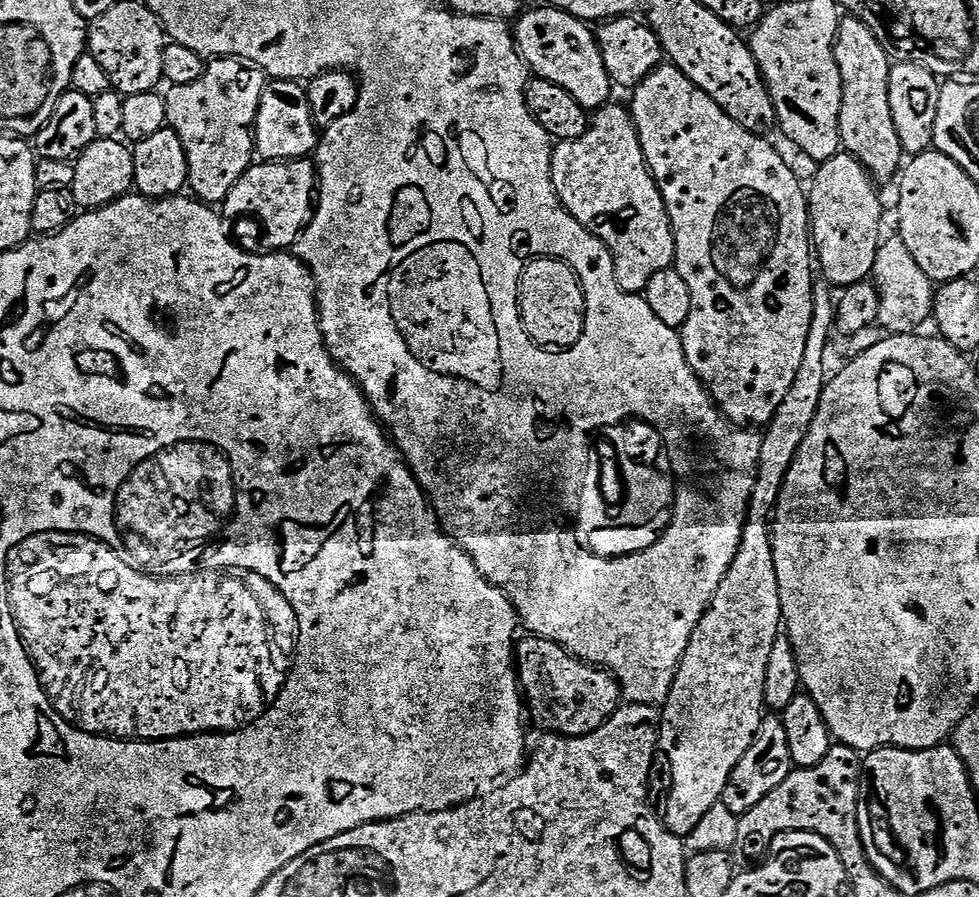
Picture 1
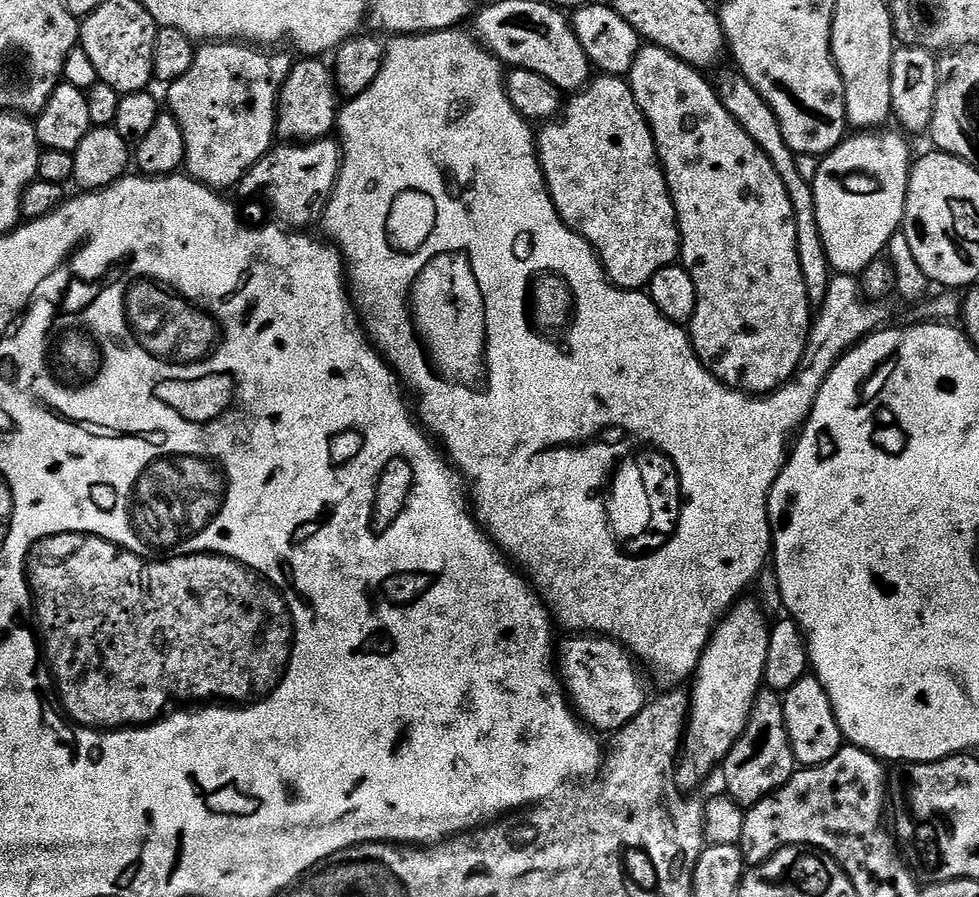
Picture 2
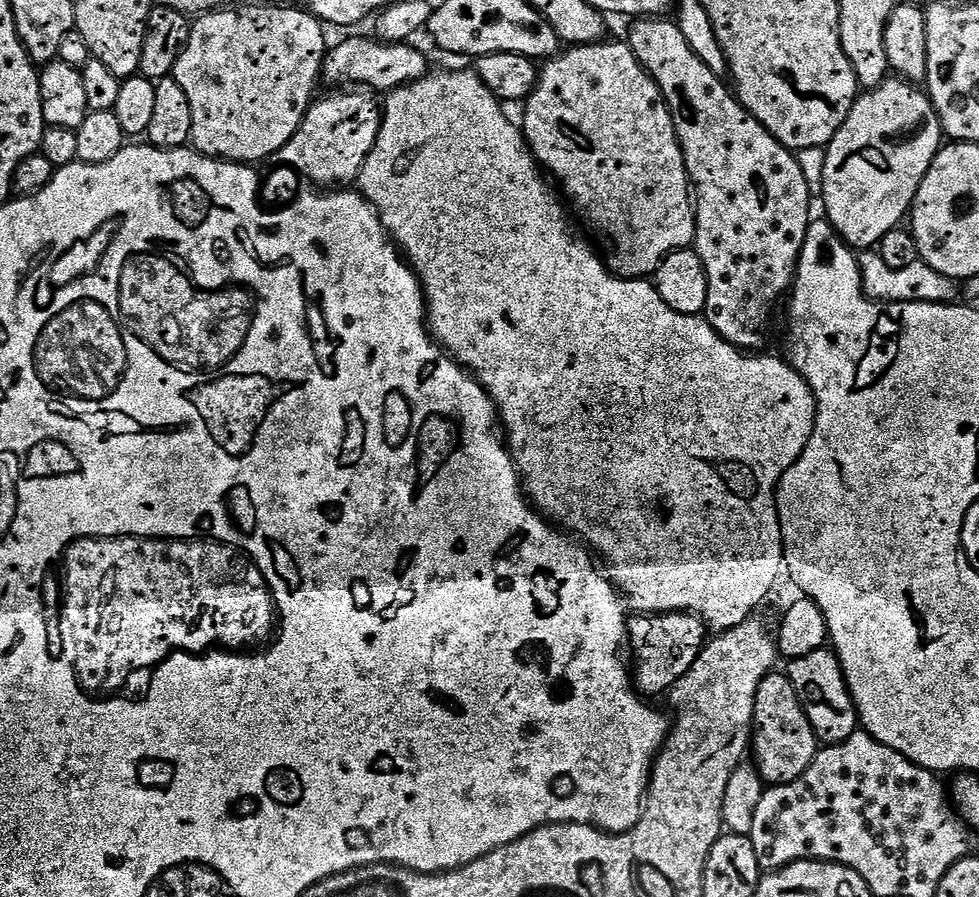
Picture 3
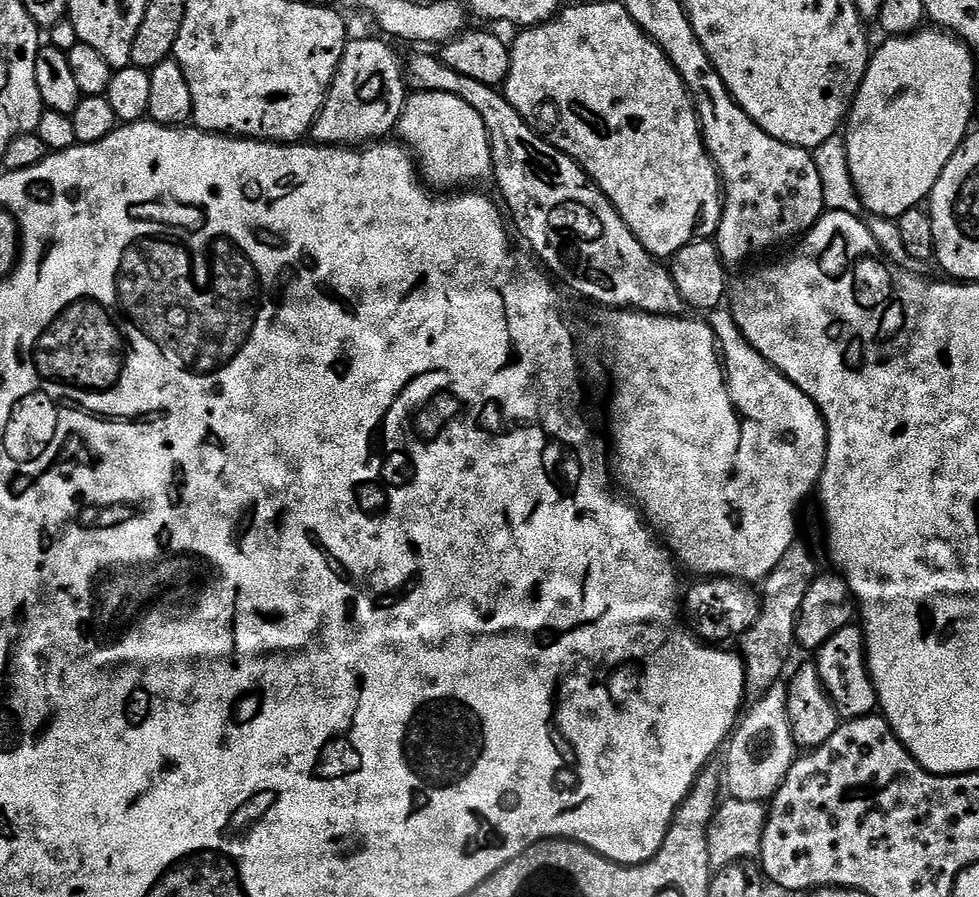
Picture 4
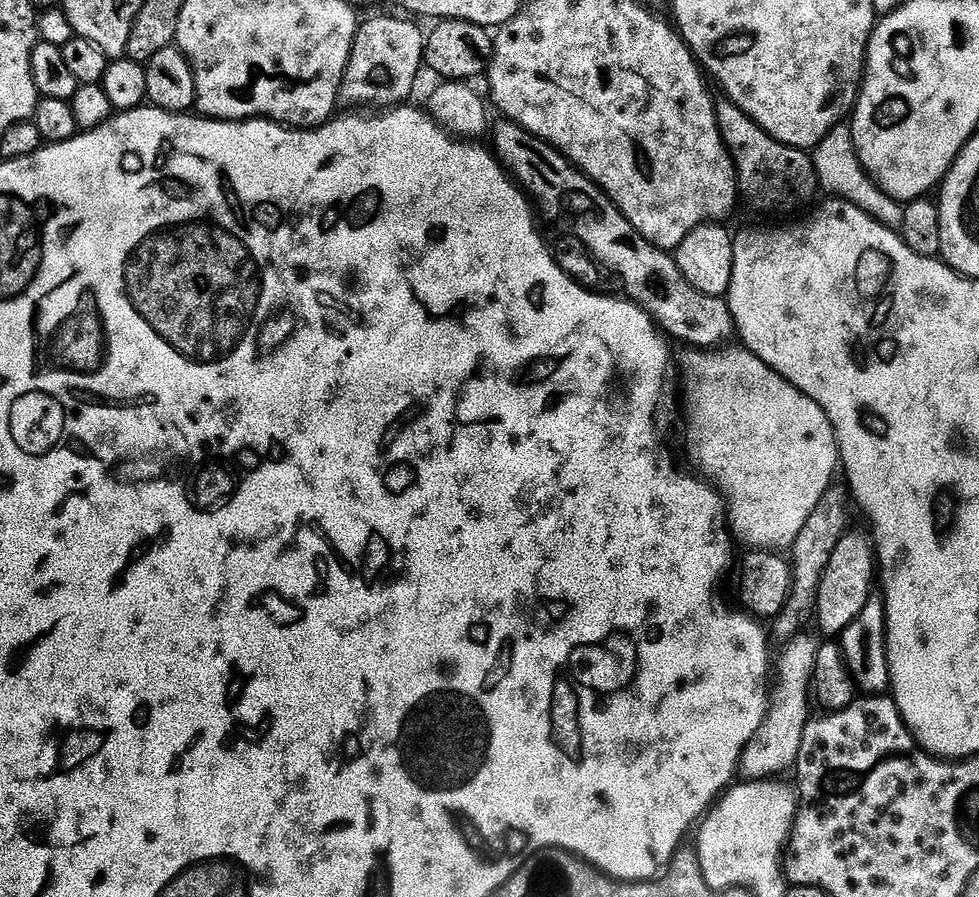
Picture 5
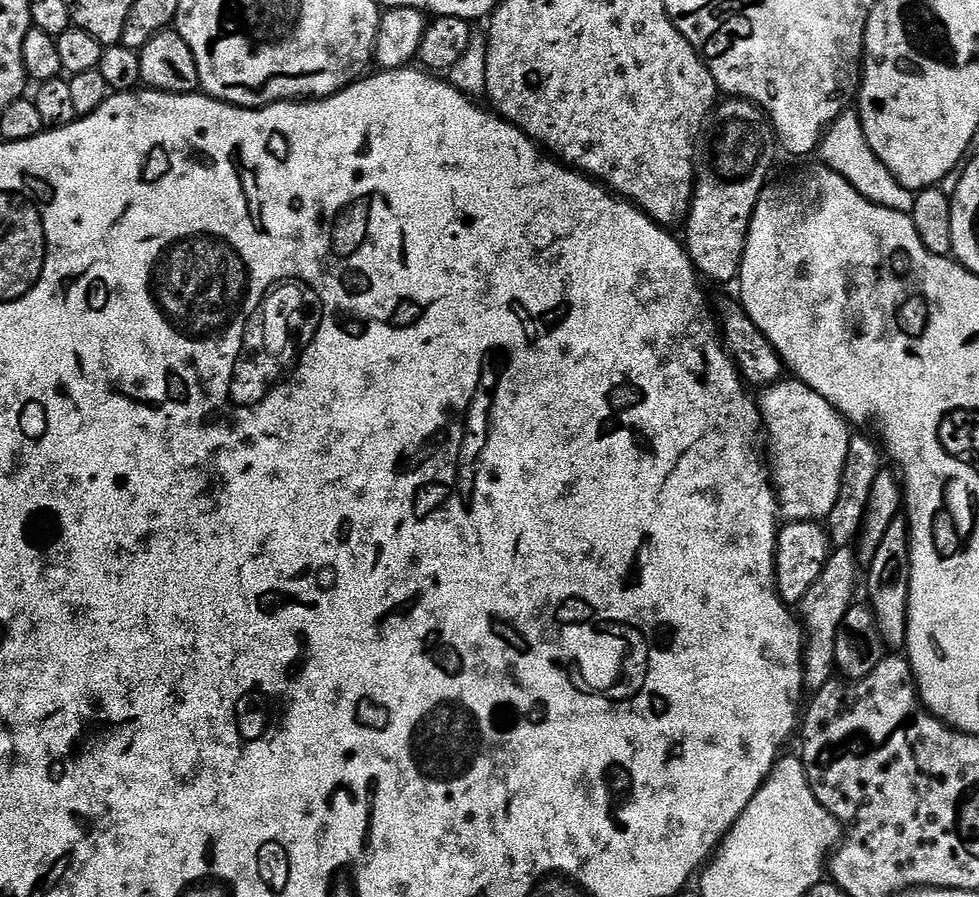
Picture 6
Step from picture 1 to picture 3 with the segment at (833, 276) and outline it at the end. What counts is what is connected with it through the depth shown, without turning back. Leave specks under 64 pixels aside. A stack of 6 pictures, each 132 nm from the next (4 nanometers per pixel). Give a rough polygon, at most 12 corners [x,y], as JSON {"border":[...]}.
{"border":[[915,83],[865,91],[826,145],[824,208],[856,250],[909,215],[942,147]]}

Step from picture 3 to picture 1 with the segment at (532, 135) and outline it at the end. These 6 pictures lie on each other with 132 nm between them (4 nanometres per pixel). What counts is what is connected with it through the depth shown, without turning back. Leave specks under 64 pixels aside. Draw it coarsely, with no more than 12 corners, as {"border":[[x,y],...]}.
{"border":[[631,111],[552,150],[560,205],[643,293],[676,259]]}

